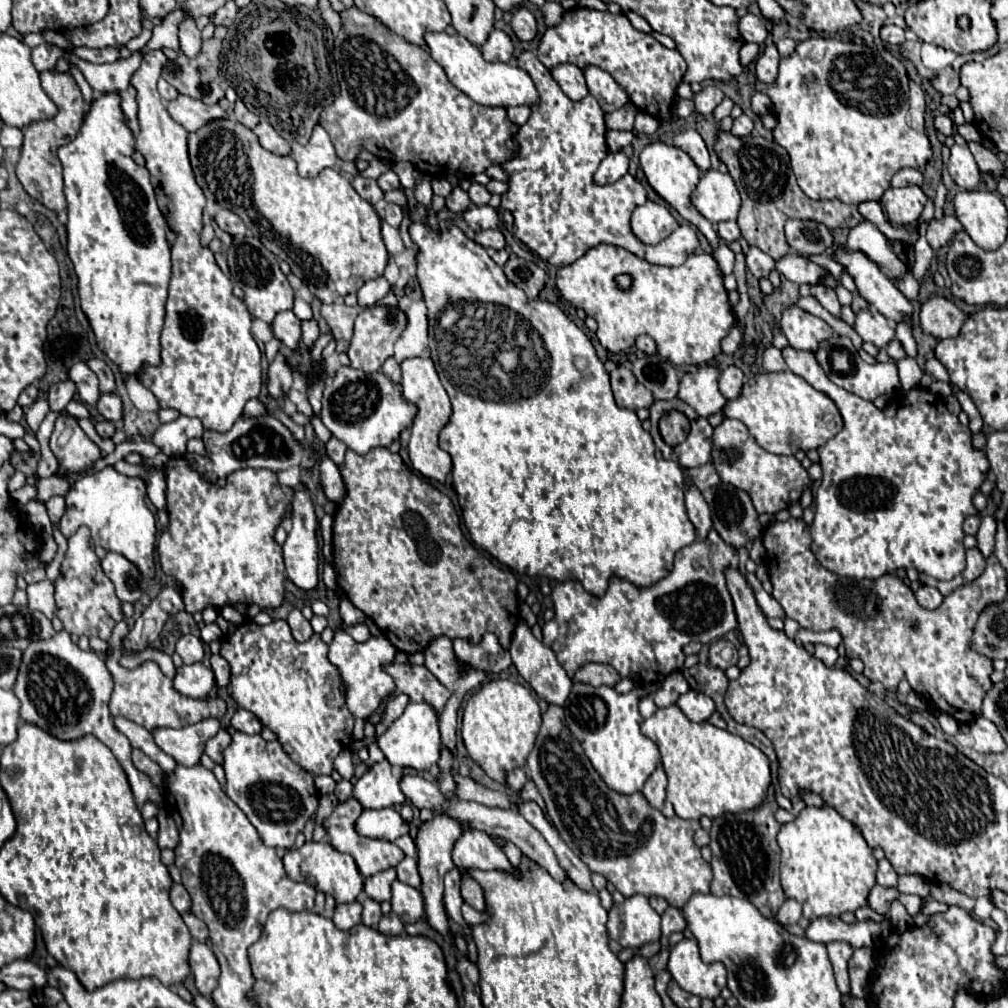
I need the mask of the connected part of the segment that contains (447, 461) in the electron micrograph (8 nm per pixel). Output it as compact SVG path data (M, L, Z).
M421 357L405 359L401 363L401 371L403 371L403 379L401 379L403 397L419 407L413 427L411 427L411 439L409 439L409 449L407 449L411 465L423 477L433 479L437 483L445 483L447 475L453 471L453 463L451 463L451 457L439 447L439 431L449 423L449 417L453 413L449 395L443 389L441 379L439 379L431 359L421 359Z

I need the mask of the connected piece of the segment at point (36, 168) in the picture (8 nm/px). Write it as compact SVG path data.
M43 71L41 73L41 83L49 99L57 105L59 113L51 121L35 121L29 127L23 129L25 141L21 147L21 159L17 165L17 177L25 191L39 203L43 203L47 209L61 213L67 209L65 197L63 197L63 175L61 175L61 165L57 161L57 149L73 137L77 137L77 129L81 129L81 117L85 117L85 103L83 95L73 79L71 73L53 73L53 71Z

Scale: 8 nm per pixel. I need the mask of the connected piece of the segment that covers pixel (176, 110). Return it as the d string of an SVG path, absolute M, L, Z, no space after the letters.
M179 95L175 101L167 103L167 111L189 133L195 133L197 129L201 129L205 121L215 121L217 117L229 117L219 105L205 105L187 95Z

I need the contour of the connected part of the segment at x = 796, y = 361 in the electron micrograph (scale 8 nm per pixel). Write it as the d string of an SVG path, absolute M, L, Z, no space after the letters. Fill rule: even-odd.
M785 347L783 359L791 373L803 377L809 385L827 393L837 403L845 423L841 433L817 449L823 467L823 479L815 497L815 521L811 525L811 549L817 561L831 573L851 579L879 579L901 567L915 567L919 573L943 581L957 577L957 573L965 569L963 521L977 513L973 495L989 475L985 451L969 445L969 437L973 437L971 429L961 425L959 419L947 411L943 399L929 389L917 387L905 391L879 411L871 401L831 383L811 351Z

